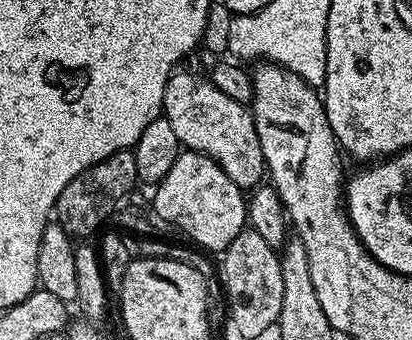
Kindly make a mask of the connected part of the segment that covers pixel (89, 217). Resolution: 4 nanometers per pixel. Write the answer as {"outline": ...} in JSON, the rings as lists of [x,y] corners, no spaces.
{"outline":[[[133,149],[121,150],[92,164],[87,170],[80,172],[80,176],[73,178],[64,188],[64,192],[60,192],[56,207],[57,225],[65,228],[67,234],[78,240],[89,239],[86,238],[89,234],[97,235],[103,229],[102,221],[117,211],[118,202],[125,194],[135,189],[137,182],[138,173]]]}

